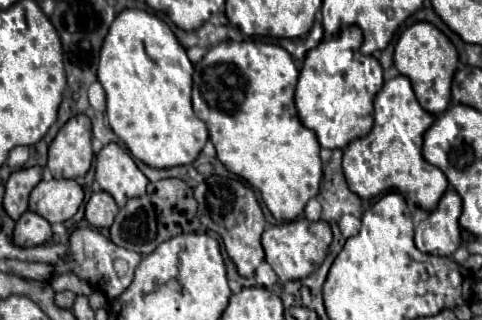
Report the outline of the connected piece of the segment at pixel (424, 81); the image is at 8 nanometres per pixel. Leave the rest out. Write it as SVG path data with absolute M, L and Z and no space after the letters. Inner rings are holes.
M416 22L410 28L406 28L400 34L394 48L394 66L402 76L406 76L412 82L416 98L426 112L438 116L448 108L450 84L458 66L458 52L454 44L436 26L428 22Z

